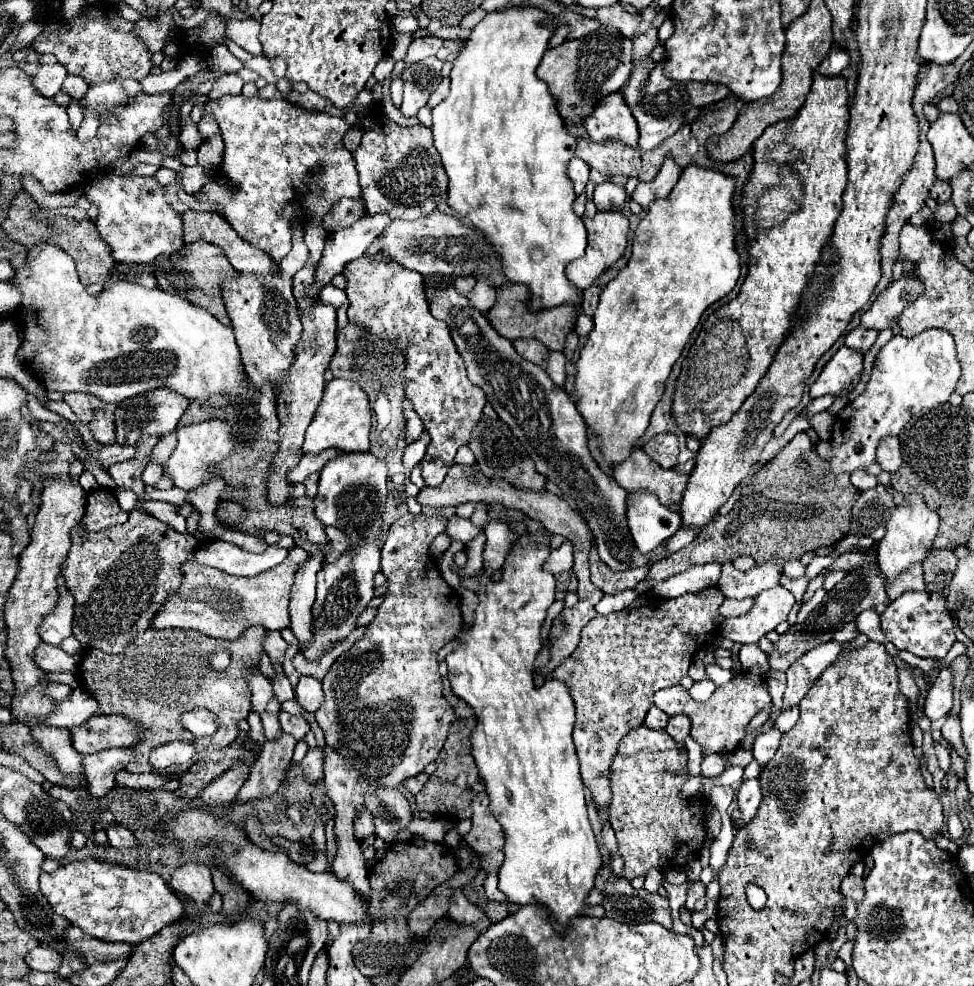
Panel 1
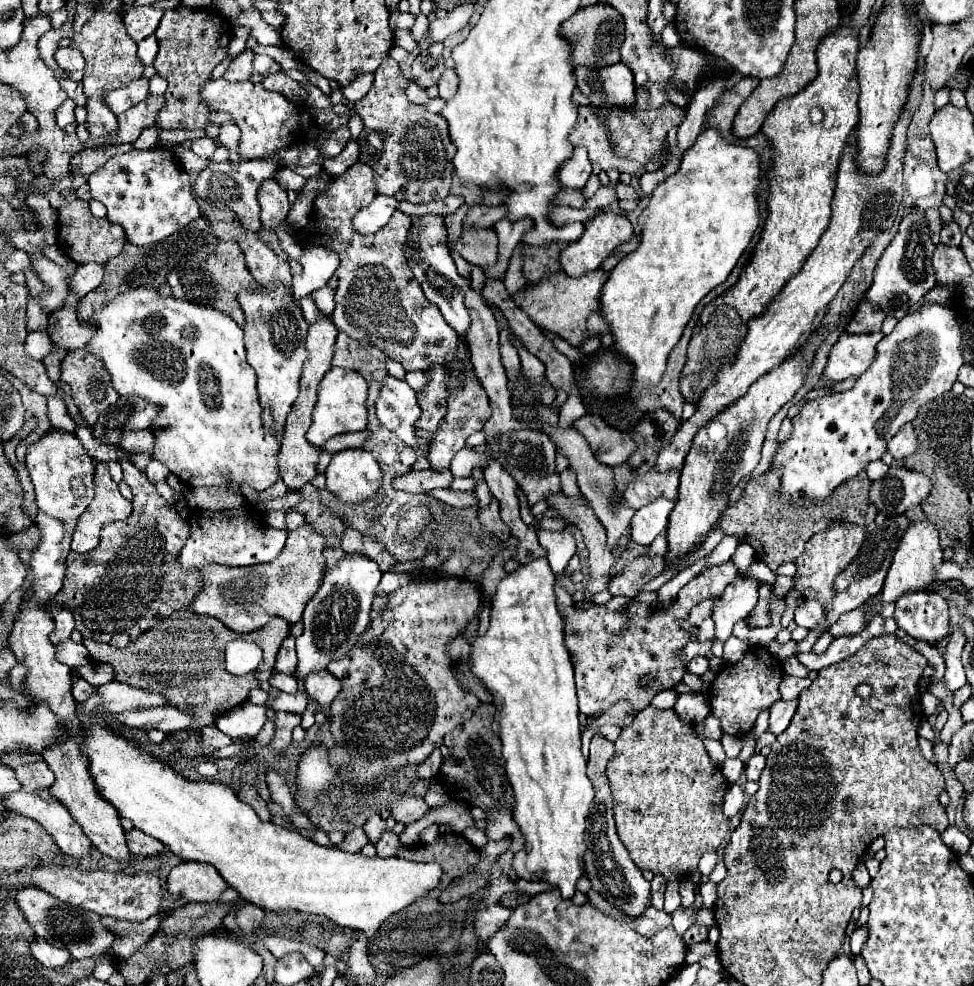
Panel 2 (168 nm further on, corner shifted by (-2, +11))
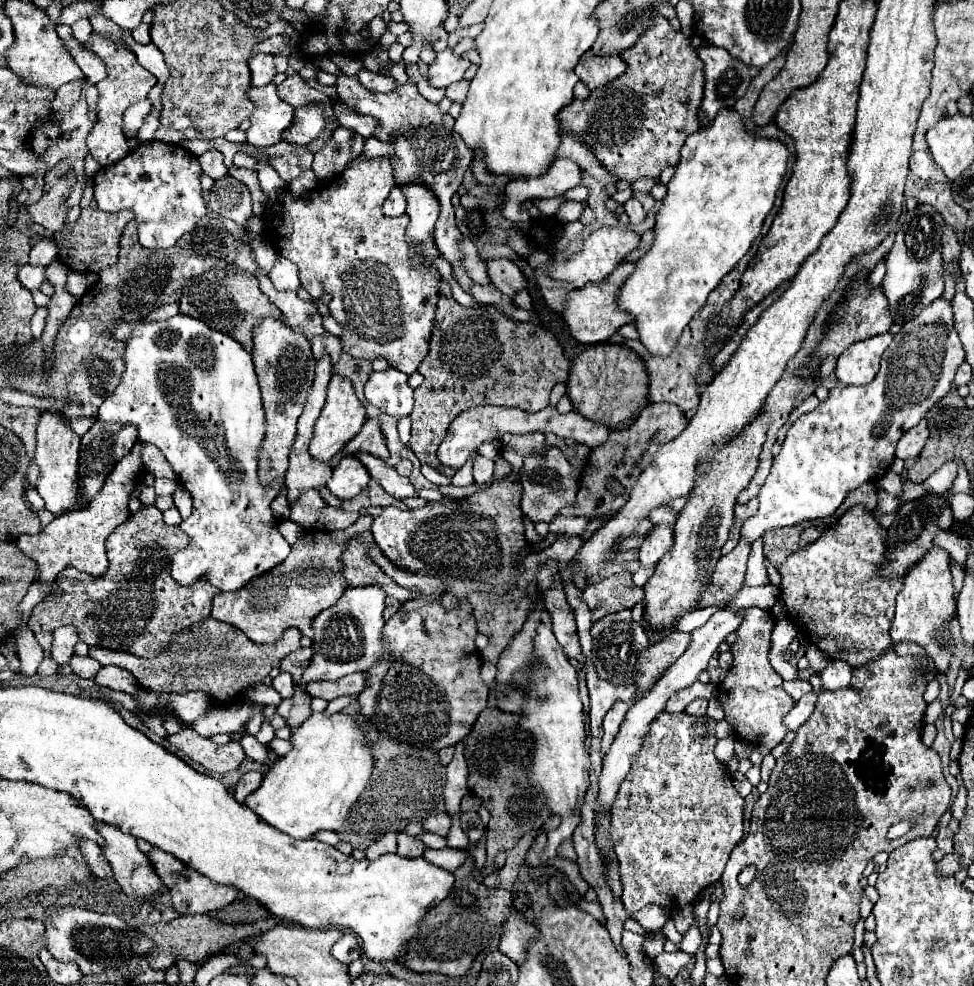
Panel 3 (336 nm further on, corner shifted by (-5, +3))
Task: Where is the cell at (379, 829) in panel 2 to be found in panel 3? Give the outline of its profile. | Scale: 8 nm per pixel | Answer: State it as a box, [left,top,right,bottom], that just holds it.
[366,831,397,860]

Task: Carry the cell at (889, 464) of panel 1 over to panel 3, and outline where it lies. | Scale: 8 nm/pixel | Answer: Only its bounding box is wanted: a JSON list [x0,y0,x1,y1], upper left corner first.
[896,420,928,460]

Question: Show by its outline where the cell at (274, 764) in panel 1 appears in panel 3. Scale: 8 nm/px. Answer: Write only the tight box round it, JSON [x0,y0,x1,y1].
[278,686,310,728]

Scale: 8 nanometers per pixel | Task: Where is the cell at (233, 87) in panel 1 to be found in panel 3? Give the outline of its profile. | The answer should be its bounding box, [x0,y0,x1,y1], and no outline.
[250,54,276,86]

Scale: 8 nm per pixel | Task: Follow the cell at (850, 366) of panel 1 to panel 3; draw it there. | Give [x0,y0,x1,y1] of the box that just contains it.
[836,334,892,384]

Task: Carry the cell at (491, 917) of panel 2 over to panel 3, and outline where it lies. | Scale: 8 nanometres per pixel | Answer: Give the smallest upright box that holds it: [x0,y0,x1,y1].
[498,916,538,962]

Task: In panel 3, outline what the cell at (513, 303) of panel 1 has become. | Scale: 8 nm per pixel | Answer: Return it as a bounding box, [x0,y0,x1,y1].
[562,264,634,344]

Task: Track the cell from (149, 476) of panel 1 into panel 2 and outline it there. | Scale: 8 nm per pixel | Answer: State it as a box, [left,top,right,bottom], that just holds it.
[145,460,171,484]

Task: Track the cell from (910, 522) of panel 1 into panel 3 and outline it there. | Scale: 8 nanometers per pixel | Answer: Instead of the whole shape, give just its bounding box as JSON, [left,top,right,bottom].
[890,546,956,672]

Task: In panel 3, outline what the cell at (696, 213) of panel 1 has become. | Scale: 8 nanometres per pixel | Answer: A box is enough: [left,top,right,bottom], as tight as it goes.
[616,110,788,358]

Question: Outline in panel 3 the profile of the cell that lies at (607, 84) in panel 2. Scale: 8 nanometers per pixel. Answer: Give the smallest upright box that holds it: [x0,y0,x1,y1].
[576,52,628,90]

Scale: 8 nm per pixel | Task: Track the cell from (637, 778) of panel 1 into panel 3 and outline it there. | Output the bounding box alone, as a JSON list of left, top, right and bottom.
[610,712,744,912]

